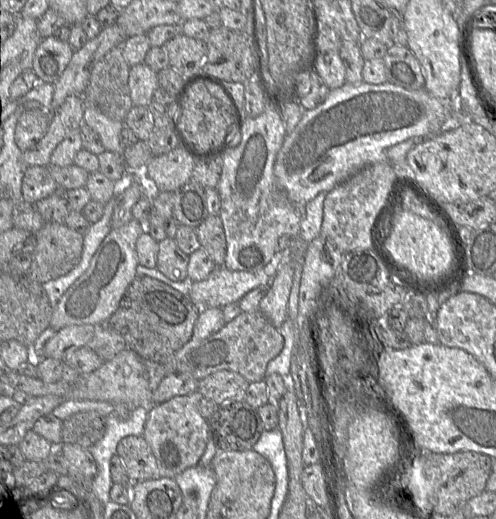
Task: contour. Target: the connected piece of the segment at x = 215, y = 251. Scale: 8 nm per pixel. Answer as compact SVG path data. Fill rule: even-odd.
M208 216L196 228L201 247L210 255L217 267L224 267L226 236L219 216Z

